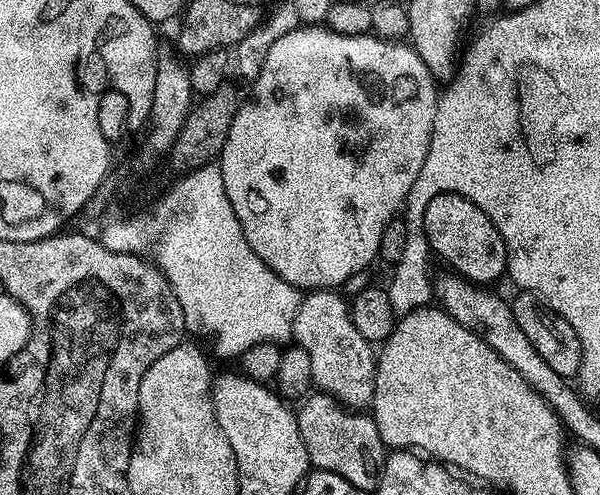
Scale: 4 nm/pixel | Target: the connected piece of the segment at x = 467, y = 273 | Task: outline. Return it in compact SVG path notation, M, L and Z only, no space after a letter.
M440 194L427 204L427 212L423 212L423 228L428 249L437 258L442 258L450 266L452 273L466 282L472 284L487 284L497 277L504 275L507 270L507 250L503 236L499 236L499 228L491 220L487 220L487 212L475 208L471 200L467 200L458 194Z

